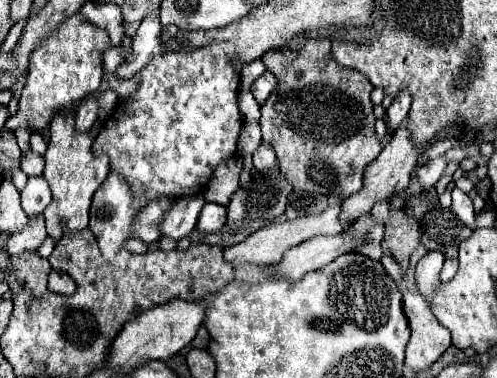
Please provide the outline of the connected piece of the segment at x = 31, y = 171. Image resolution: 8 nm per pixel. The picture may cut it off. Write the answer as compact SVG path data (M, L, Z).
M27 151L23 157L21 157L21 169L31 177L31 175L41 175L43 173L43 167L45 167L45 161L41 155L33 153L33 151Z

